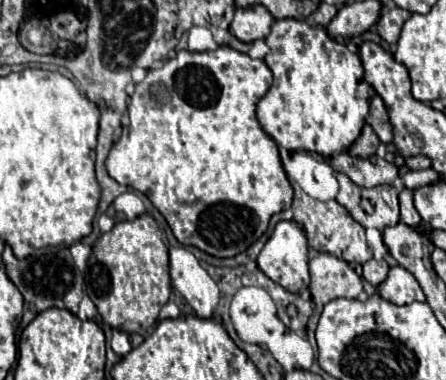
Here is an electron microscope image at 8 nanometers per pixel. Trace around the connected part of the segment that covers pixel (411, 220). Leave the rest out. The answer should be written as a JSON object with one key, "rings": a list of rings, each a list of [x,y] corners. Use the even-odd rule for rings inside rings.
{"rings":[[[404,190],[404,192],[400,194],[400,218],[402,218],[402,222],[404,222],[406,226],[410,226],[410,228],[414,228],[414,230],[420,230],[420,228],[416,228],[416,226],[422,222],[422,218],[420,218],[420,214],[416,212],[416,208],[414,208],[414,204],[412,204],[412,192],[410,192],[410,190]]]}

